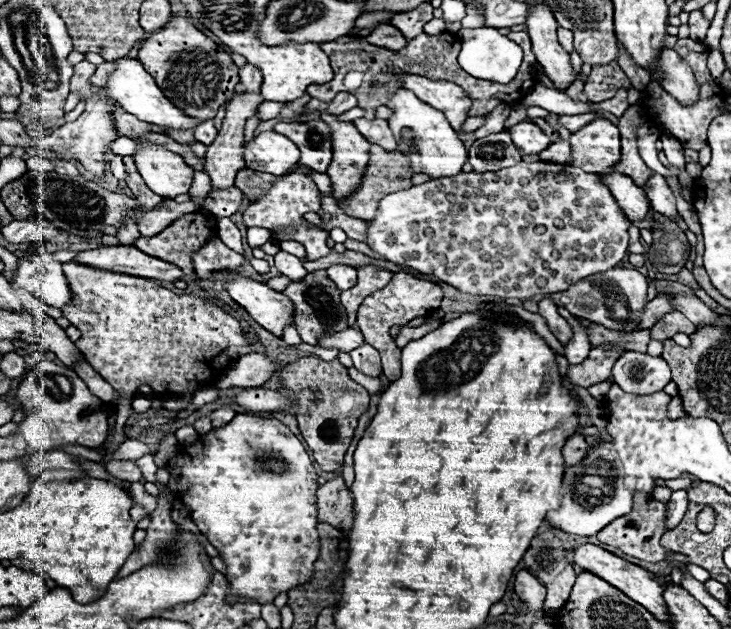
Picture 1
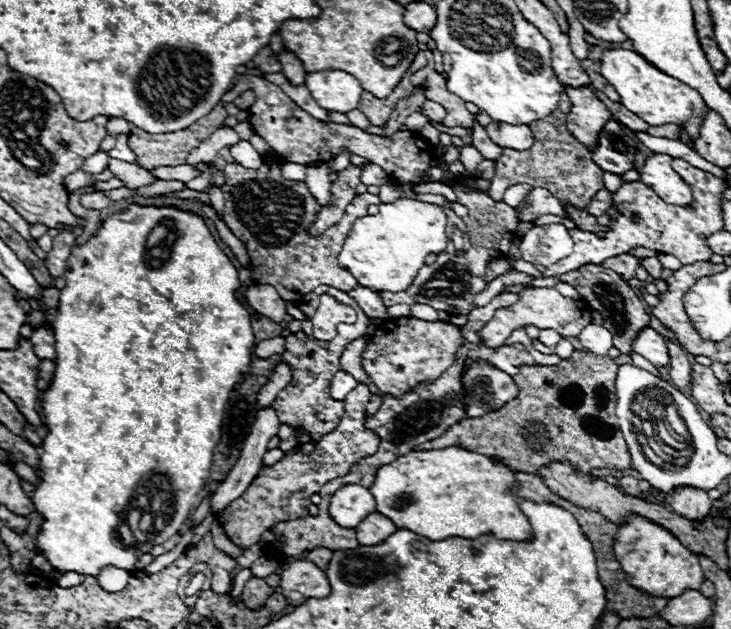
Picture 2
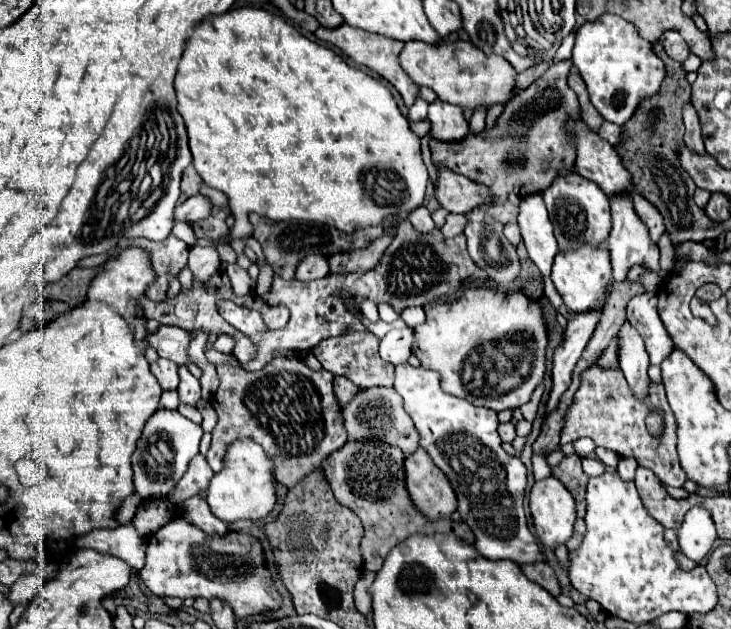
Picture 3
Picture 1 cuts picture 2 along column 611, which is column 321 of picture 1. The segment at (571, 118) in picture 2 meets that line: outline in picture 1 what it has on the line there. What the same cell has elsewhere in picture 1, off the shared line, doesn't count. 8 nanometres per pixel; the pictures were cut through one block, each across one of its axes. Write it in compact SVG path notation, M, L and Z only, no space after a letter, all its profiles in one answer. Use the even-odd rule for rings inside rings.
M322 112L320 118L332 128L332 162L326 174L332 180L336 198L352 194L362 180L368 164L370 142L354 128L352 122L340 122L336 114Z

